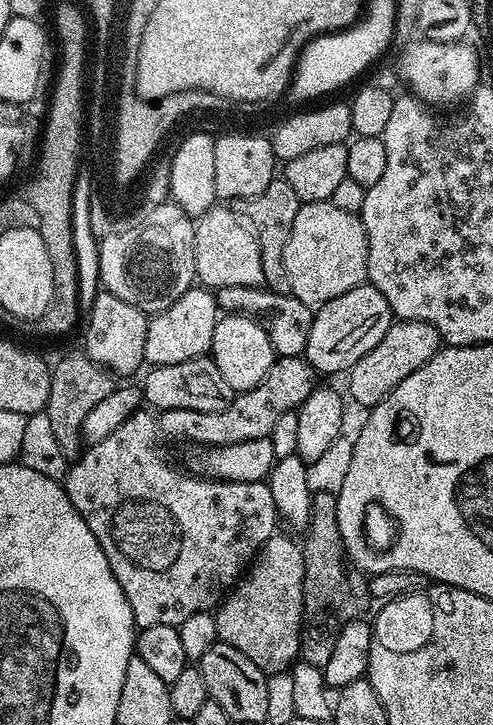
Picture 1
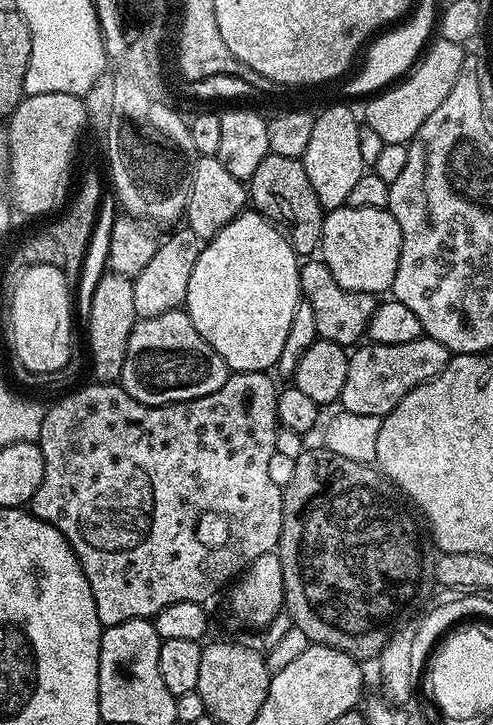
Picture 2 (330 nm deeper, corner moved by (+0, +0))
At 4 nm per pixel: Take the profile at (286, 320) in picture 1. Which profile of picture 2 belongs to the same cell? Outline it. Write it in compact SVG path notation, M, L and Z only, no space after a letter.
M308 258L300 266L300 294L303 300L310 302L310 310L314 310L314 326L319 339L340 344L346 350L365 339L368 323L378 303L373 293L346 290L334 280L334 274L323 260Z

